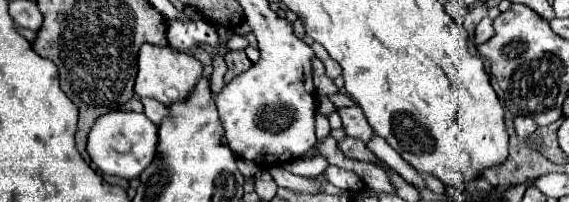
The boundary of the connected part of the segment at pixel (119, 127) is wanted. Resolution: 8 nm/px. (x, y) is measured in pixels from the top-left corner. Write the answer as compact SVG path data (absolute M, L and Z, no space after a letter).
M110 111L106 115L100 115L100 119L94 123L94 129L90 129L88 155L102 173L118 175L124 179L134 179L154 159L156 143L158 143L156 133L158 133L158 127L150 119L146 119L144 113Z

